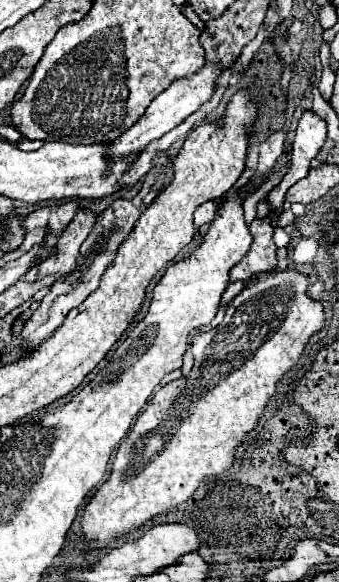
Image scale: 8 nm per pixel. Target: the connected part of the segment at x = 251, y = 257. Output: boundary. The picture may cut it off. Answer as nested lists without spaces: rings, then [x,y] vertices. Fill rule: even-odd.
[[[269,218],[253,220],[249,226],[253,234],[251,250],[243,256],[243,262],[237,262],[231,270],[231,282],[235,280],[249,280],[251,274],[261,270],[273,270],[277,266],[275,258],[275,242],[273,242],[273,224]]]

